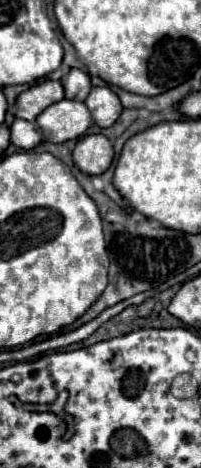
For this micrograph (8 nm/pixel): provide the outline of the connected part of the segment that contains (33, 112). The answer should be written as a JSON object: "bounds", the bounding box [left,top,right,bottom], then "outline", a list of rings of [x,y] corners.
{"bounds":[17,80,63,122],"outline":[[[45,80],[41,84],[31,86],[17,98],[17,118],[35,122],[35,118],[51,104],[63,100],[63,86],[61,82]]]}

